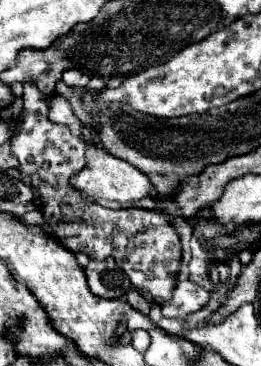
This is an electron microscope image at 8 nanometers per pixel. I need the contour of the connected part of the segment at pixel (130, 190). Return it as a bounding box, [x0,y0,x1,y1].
[72,147,152,205]

